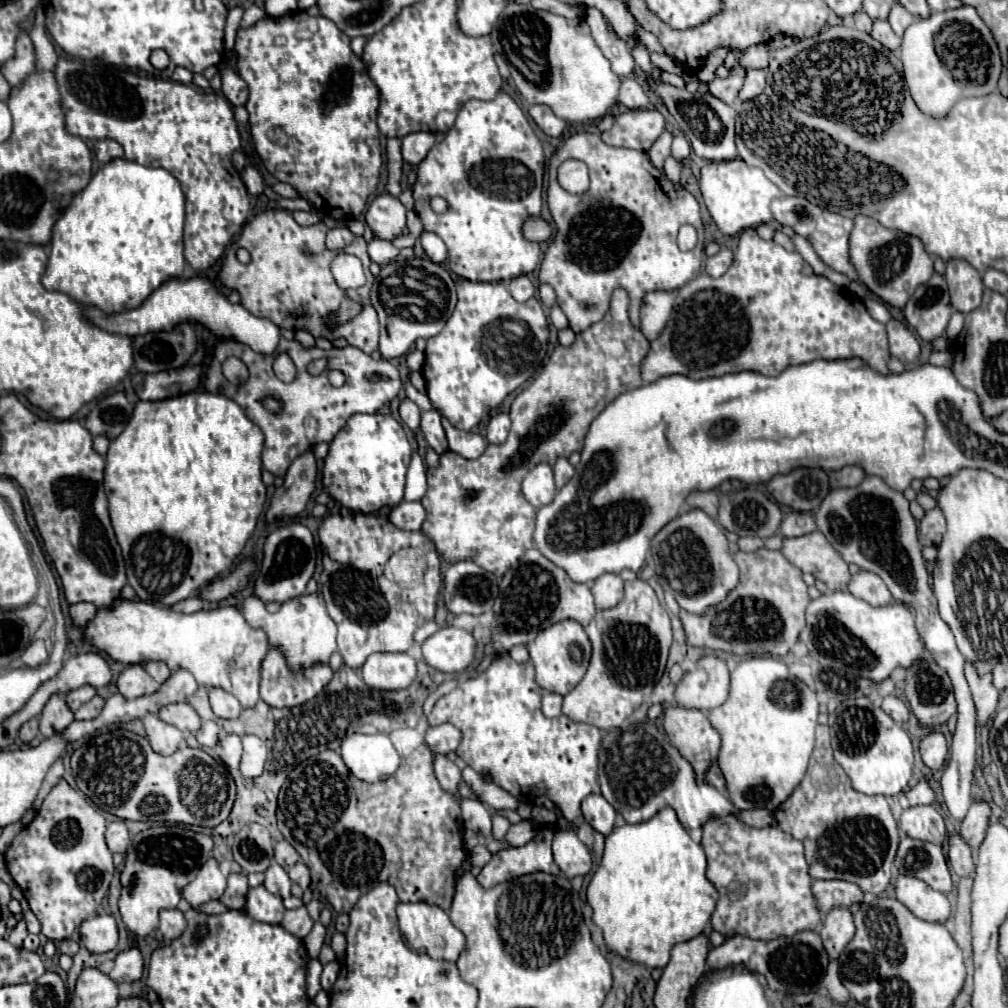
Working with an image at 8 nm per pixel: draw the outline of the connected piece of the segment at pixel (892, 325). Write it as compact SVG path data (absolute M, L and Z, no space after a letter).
M892 319L890 323L886 323L886 331L888 331L888 343L890 343L890 355L898 357L902 363L910 363L910 365L918 365L918 357L920 357L920 345L916 341L916 337L896 319Z

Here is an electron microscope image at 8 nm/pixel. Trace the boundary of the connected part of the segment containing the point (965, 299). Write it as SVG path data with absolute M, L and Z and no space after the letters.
M966 261L946 263L946 283L952 297L952 307L960 313L970 313L982 303L982 277Z

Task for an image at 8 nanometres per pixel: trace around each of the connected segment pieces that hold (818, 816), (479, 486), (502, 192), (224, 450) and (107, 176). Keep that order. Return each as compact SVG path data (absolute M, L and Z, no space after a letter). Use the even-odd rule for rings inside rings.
M828 725L816 729L816 745L808 771L792 795L774 811L776 825L804 845L812 879L842 879L856 883L862 893L880 895L892 879L898 849L898 827L882 795L862 795L850 785L830 747Z
M616 289L604 319L578 333L574 345L558 345L532 385L516 395L510 407L512 431L508 441L500 445L488 445L476 461L464 461L464 457L448 451L440 455L440 463L436 467L428 467L428 491L422 497L426 519L420 531L432 541L436 553L446 563L472 561L496 577L502 577L512 567L512 563L518 561L524 549L532 547L536 509L522 499L520 481L524 479L524 473L528 473L528 469L536 467L538 463L554 465L558 457L570 457L574 451L582 449L584 435L600 411L618 395L642 385L638 367L644 359L644 353L648 353L648 345L650 343L642 331L634 329L628 319L628 297L624 289Z
M504 91L490 101L468 101L444 141L436 143L426 159L418 165L418 179L414 183L416 213L426 231L436 233L448 247L446 265L468 281L510 281L520 275L536 271L540 263L540 247L528 245L520 233L520 225L528 215L538 215L542 209L542 175L544 175L544 151L542 143L532 131L526 115L518 103ZM440 195L448 201L448 209L436 215L430 209L430 199Z
M192 391L164 401L136 403L126 429L110 443L104 489L112 527L126 561L128 585L142 601L172 607L232 569L266 503L266 487L260 477L262 445L260 427L224 395Z
M116 159L100 167L92 181L72 197L62 217L54 225L48 267L42 285L60 291L82 305L92 305L104 313L122 313L140 307L158 287L170 279L180 279L184 271L182 255L184 193L176 177L166 169L144 167L134 161Z

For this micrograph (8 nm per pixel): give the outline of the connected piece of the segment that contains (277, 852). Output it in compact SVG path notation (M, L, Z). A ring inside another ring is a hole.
M280 841L274 845L274 859L282 867L292 867L294 863L300 861L300 855L296 853L296 849L288 841Z

